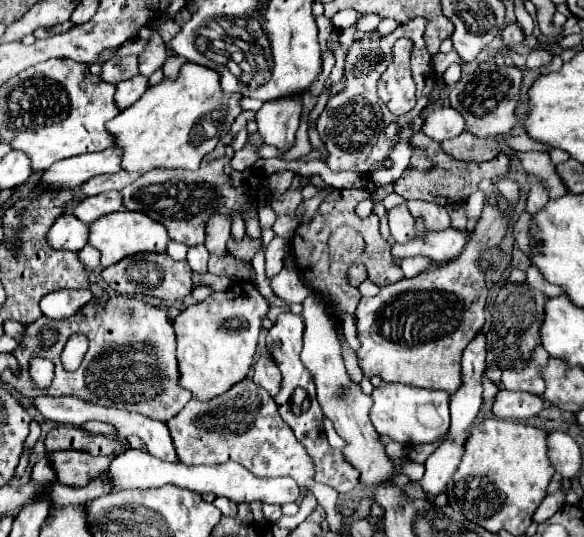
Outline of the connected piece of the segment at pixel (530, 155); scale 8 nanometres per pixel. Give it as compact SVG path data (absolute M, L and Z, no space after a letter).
M531 150L531 152L515 152L515 156L521 160L523 168L529 174L535 174L535 176L539 176L545 182L545 186L549 188L551 198L559 198L559 196L567 194L565 186L561 184L561 178L555 172L555 166L549 160L549 152Z

